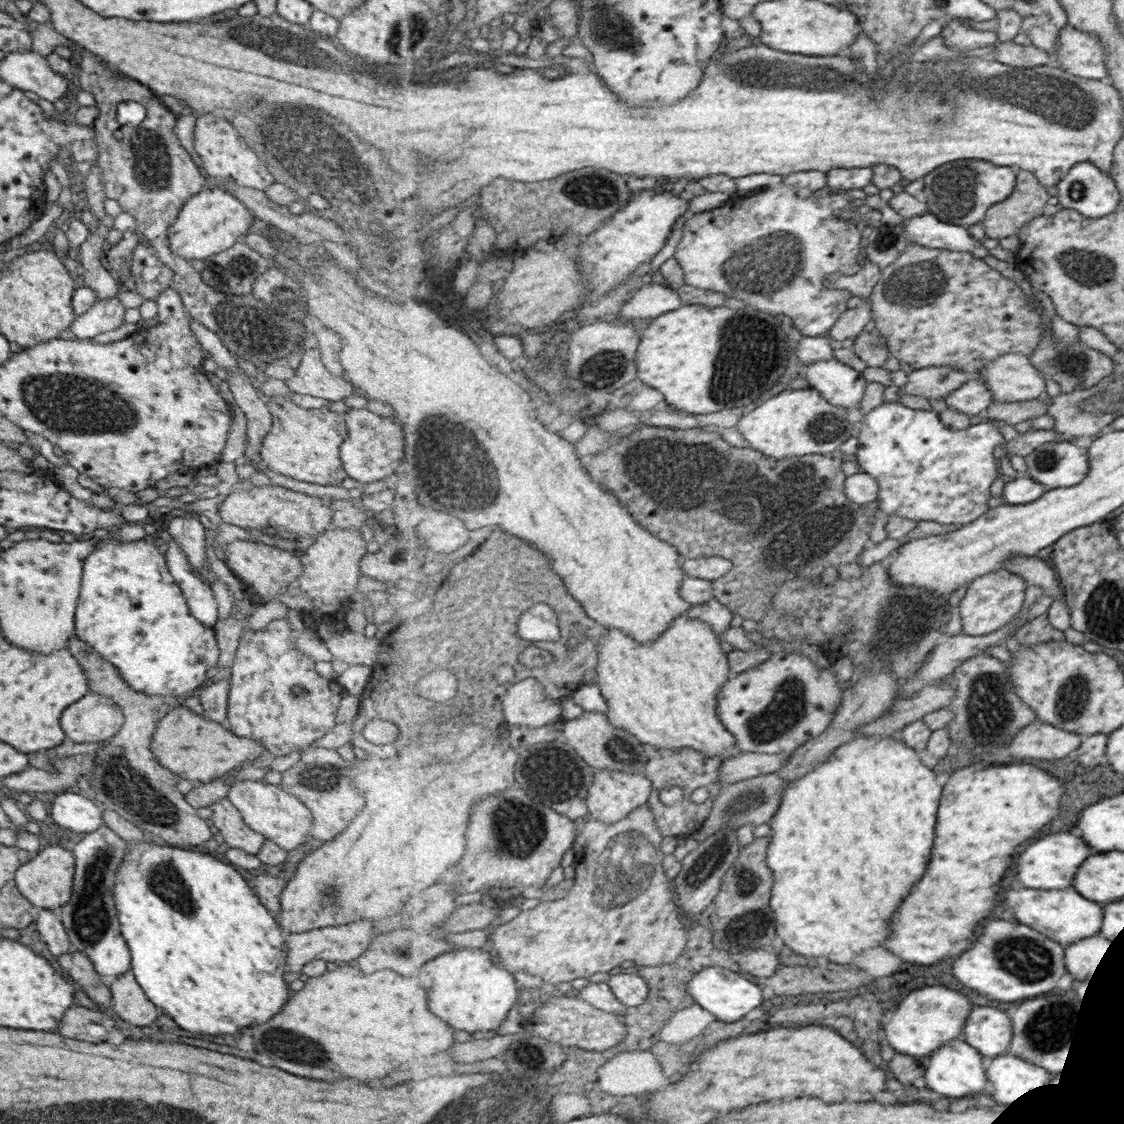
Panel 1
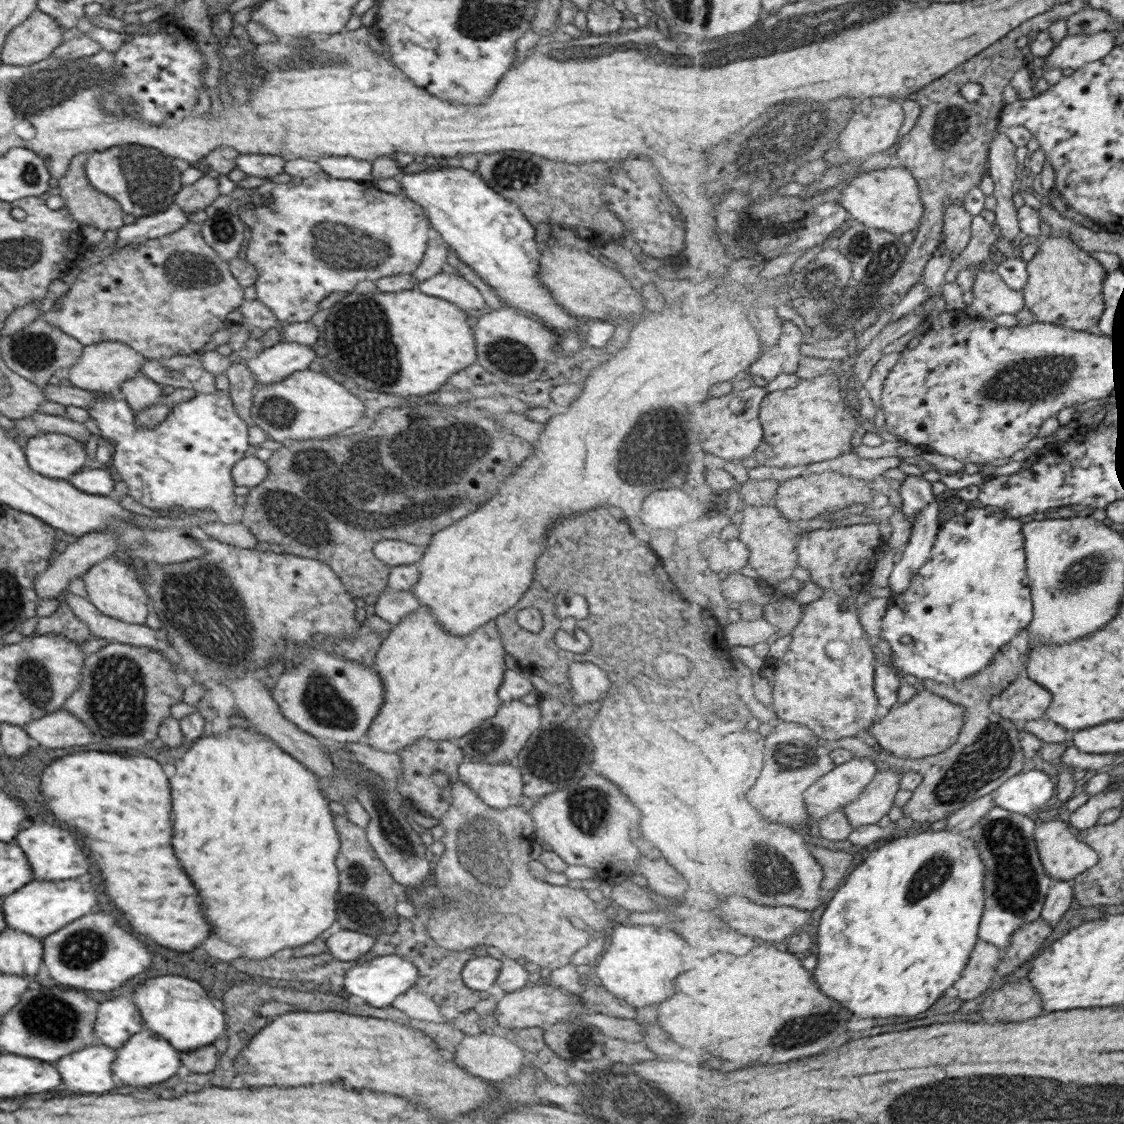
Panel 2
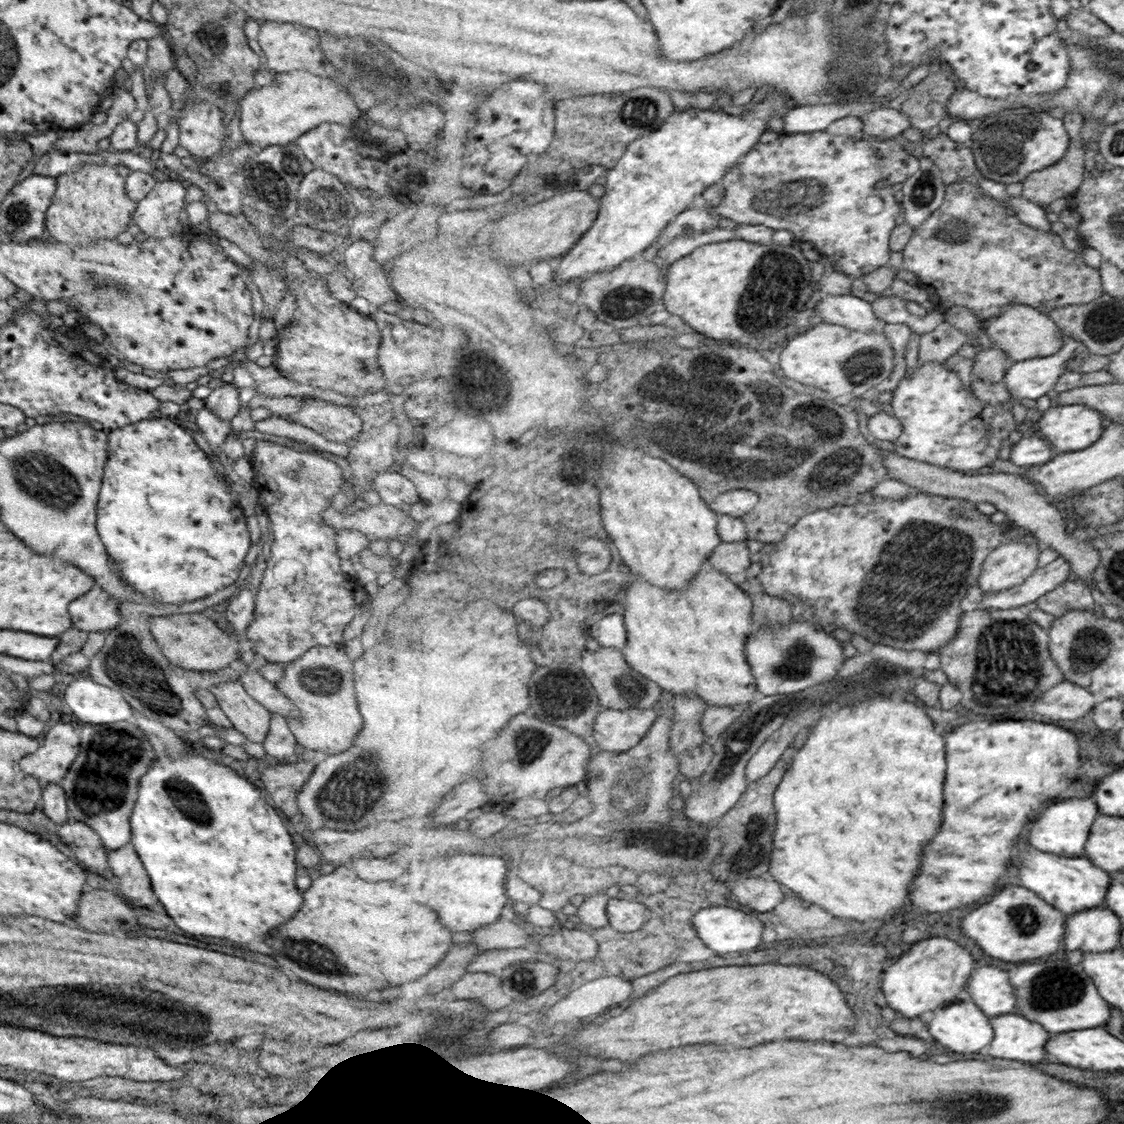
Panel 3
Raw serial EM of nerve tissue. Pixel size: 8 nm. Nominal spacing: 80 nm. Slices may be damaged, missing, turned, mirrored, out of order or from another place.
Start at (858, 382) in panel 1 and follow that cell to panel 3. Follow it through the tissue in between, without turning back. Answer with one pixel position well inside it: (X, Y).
(847, 310)

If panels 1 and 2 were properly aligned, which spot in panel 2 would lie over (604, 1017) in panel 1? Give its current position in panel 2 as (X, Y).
(506, 1000)

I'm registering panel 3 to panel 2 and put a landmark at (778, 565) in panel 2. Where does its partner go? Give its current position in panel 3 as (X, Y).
(352, 490)

